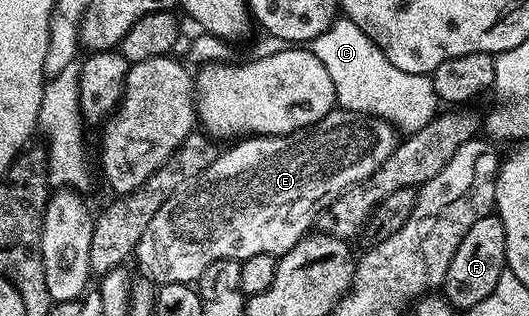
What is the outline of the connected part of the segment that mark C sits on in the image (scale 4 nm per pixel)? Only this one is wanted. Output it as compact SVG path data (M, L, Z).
M345 17L335 20L333 25L312 40L310 48L320 59L320 63L327 68L328 75L332 78L333 89L336 91L336 103L341 108L366 116L379 117L408 135L426 126L431 118L437 116L440 102L435 95L429 74L401 71L366 33L360 31Z

